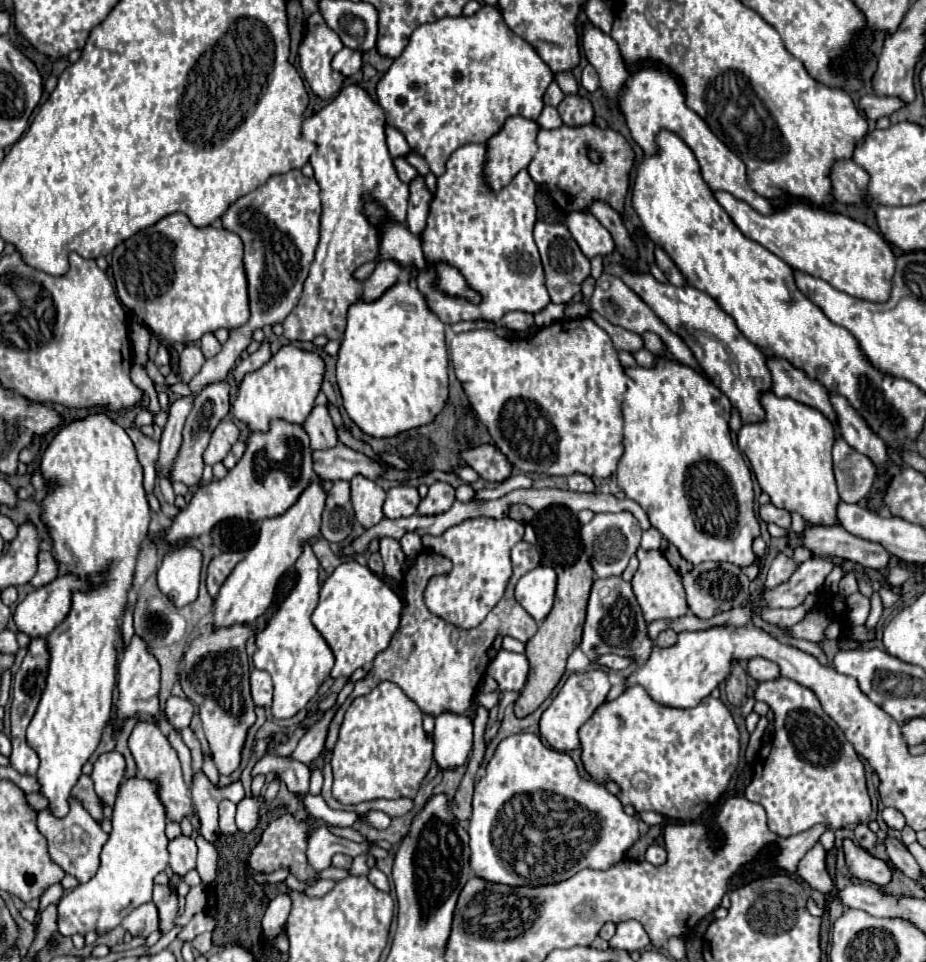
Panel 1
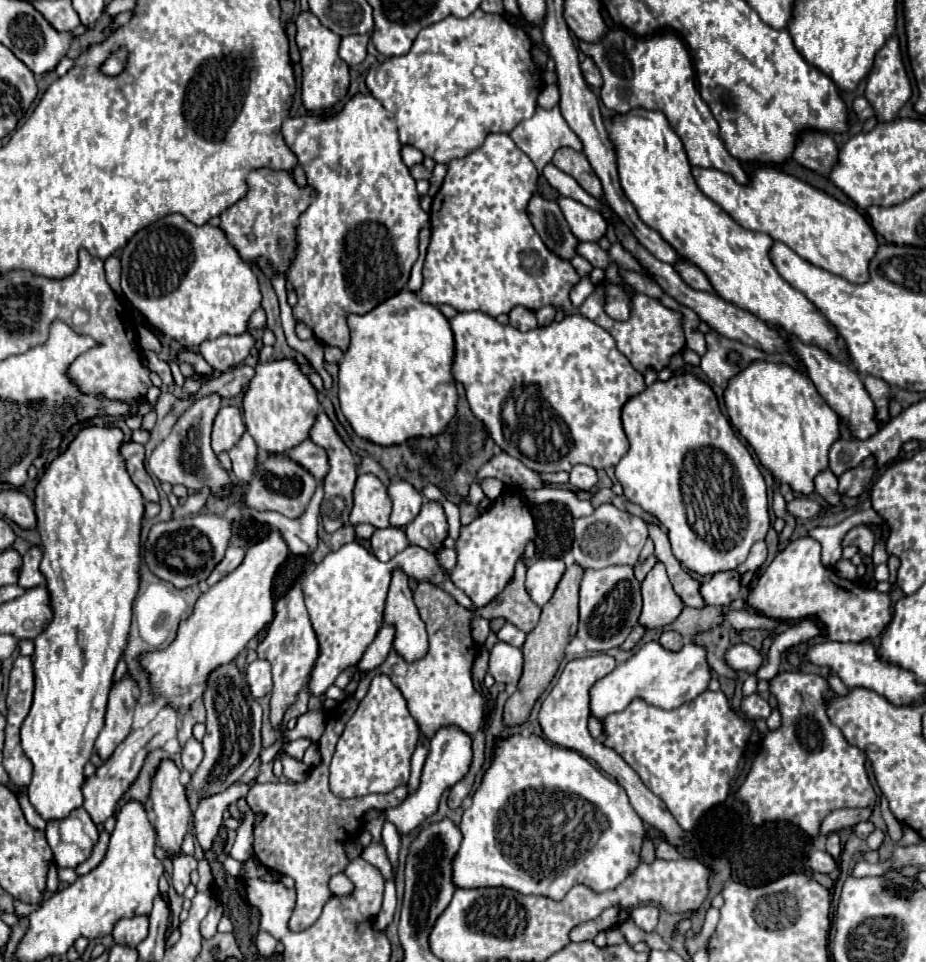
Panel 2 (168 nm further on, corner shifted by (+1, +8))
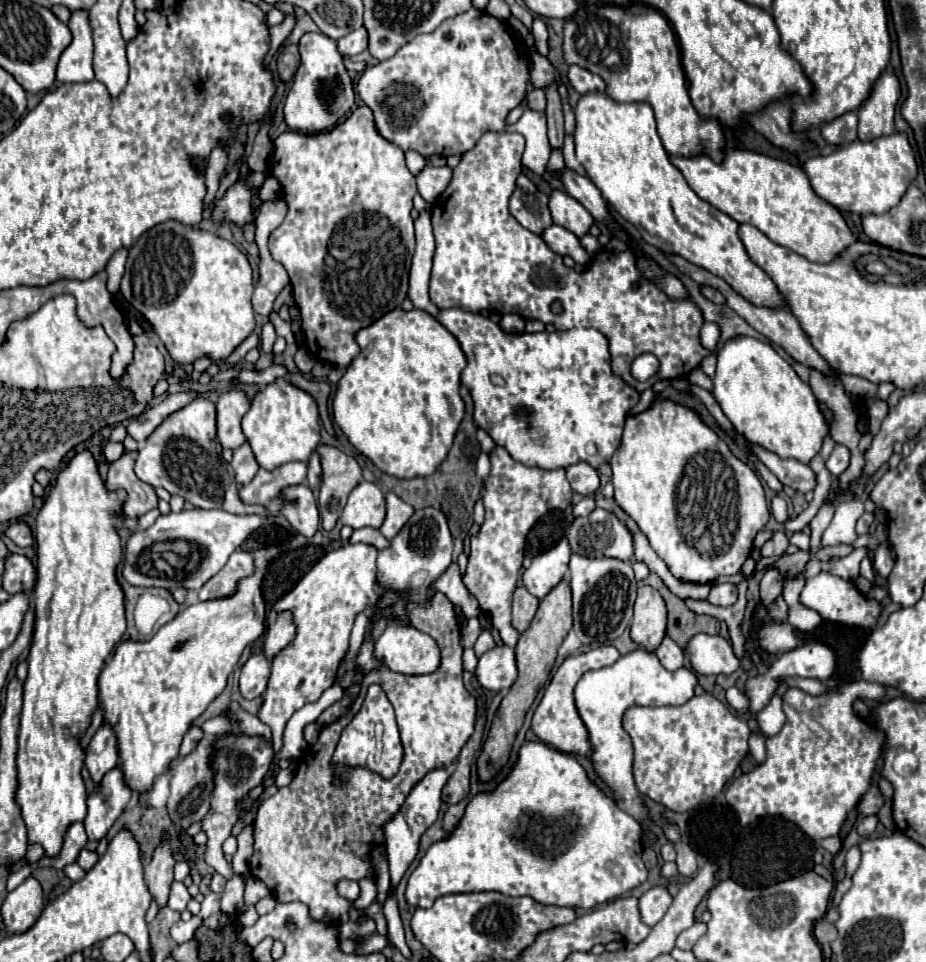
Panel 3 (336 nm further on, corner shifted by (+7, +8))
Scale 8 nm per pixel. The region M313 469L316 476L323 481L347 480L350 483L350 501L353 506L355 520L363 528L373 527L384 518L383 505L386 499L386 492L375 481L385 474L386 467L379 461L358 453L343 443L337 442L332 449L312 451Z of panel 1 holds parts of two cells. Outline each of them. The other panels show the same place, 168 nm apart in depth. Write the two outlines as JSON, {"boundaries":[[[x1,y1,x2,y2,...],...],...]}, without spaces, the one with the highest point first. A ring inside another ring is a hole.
{"boundaries":[[[337,442,332,449,312,451,313,469,323,481,350,481,356,474,376,481,385,474,386,467,379,461,358,453]],[[356,474,349,481,350,501,355,520,363,528,373,527,384,518,386,492,375,481]]]}

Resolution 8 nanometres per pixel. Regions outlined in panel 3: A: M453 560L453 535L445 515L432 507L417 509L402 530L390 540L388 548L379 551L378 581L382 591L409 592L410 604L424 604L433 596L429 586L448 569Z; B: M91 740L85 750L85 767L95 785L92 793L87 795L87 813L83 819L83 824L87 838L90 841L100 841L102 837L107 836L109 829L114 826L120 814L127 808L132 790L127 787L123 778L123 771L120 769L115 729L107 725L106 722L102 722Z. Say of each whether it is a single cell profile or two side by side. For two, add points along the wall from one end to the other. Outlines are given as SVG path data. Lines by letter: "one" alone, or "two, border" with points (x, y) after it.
A: one
B: two, border (119, 766), (114, 766), (108, 770), (95, 783)

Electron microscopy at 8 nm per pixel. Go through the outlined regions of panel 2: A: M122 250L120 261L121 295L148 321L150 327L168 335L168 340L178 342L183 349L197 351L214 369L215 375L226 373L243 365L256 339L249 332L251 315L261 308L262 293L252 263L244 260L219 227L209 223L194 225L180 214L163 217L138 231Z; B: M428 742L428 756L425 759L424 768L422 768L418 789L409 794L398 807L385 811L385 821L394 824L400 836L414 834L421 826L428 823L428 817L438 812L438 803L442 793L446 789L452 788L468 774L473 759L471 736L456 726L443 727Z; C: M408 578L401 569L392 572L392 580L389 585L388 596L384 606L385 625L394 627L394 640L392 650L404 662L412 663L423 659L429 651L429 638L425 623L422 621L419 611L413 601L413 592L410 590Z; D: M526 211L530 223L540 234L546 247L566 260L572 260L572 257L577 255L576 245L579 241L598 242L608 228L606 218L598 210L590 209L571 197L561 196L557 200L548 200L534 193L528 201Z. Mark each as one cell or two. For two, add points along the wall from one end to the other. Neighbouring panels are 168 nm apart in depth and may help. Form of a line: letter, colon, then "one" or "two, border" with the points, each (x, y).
A: two, border (248, 332), (235, 335), (223, 334), (216, 338), (211, 338), (203, 341), (196, 350)
B: one
C: one
D: two, border (557, 200), (557, 205), (567, 222), (569, 230), (578, 241)

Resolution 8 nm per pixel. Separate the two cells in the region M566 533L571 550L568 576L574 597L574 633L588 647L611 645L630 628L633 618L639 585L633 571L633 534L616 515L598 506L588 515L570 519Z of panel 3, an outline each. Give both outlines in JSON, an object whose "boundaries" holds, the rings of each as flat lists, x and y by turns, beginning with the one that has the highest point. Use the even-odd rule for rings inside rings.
{"boundaries":[[[596,506,588,515,570,519,566,533,571,554,589,557,589,559,609,557,620,559,620,561,633,560,635,554,633,534,618,520,616,515,601,507]],[[571,554,568,576,571,595,574,597,574,633,588,647,611,645,631,626,639,585,633,571,633,562,609,557,589,559]]]}

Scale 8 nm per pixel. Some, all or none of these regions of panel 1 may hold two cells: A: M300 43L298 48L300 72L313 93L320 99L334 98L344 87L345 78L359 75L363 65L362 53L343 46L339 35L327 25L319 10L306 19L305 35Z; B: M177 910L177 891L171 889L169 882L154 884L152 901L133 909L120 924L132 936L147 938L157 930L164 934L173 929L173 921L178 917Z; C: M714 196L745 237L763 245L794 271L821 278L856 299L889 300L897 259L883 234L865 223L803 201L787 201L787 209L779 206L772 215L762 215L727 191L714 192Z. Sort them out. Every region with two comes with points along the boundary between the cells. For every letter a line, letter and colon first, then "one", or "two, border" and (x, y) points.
A: two, border (343, 48), (332, 57), (330, 66), (346, 77)
B: two, border (152, 899), (158, 911), (159, 929)
C: one

